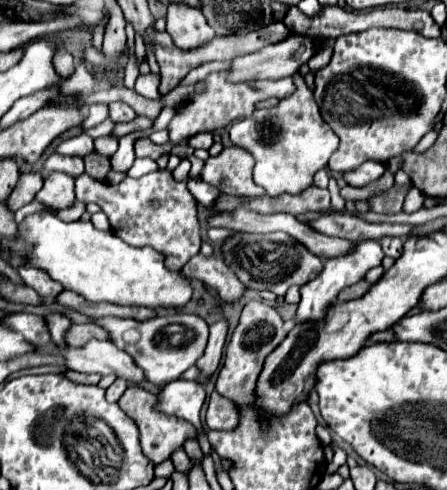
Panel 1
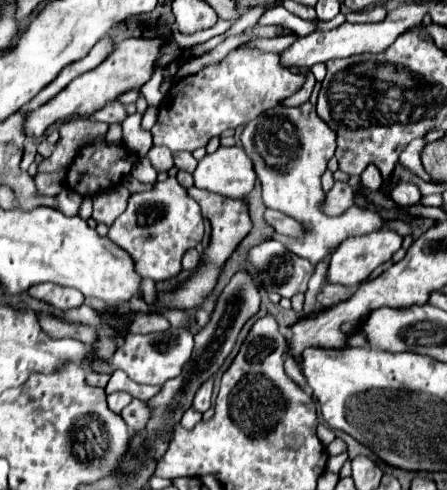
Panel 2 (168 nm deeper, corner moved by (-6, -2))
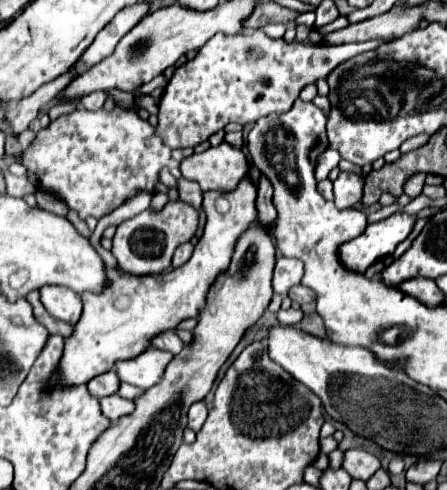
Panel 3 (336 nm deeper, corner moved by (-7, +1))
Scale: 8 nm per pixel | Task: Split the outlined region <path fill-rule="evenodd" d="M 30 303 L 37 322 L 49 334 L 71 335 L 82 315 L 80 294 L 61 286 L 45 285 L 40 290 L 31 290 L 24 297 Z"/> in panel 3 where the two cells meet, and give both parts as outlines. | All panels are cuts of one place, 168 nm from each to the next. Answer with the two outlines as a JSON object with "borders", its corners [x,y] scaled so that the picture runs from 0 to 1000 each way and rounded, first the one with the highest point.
{"borders":[[[[101,582],[89,590],[96,629],[143,661],[168,665],[183,643],[179,600],[136,584]]],[[[69,592],[54,610],[60,610],[60,616],[67,618],[74,645],[83,657],[96,663],[110,682],[136,684],[141,690],[159,684],[166,665],[143,661],[143,655],[125,651],[96,629],[96,618],[89,614],[89,592]]]]}

